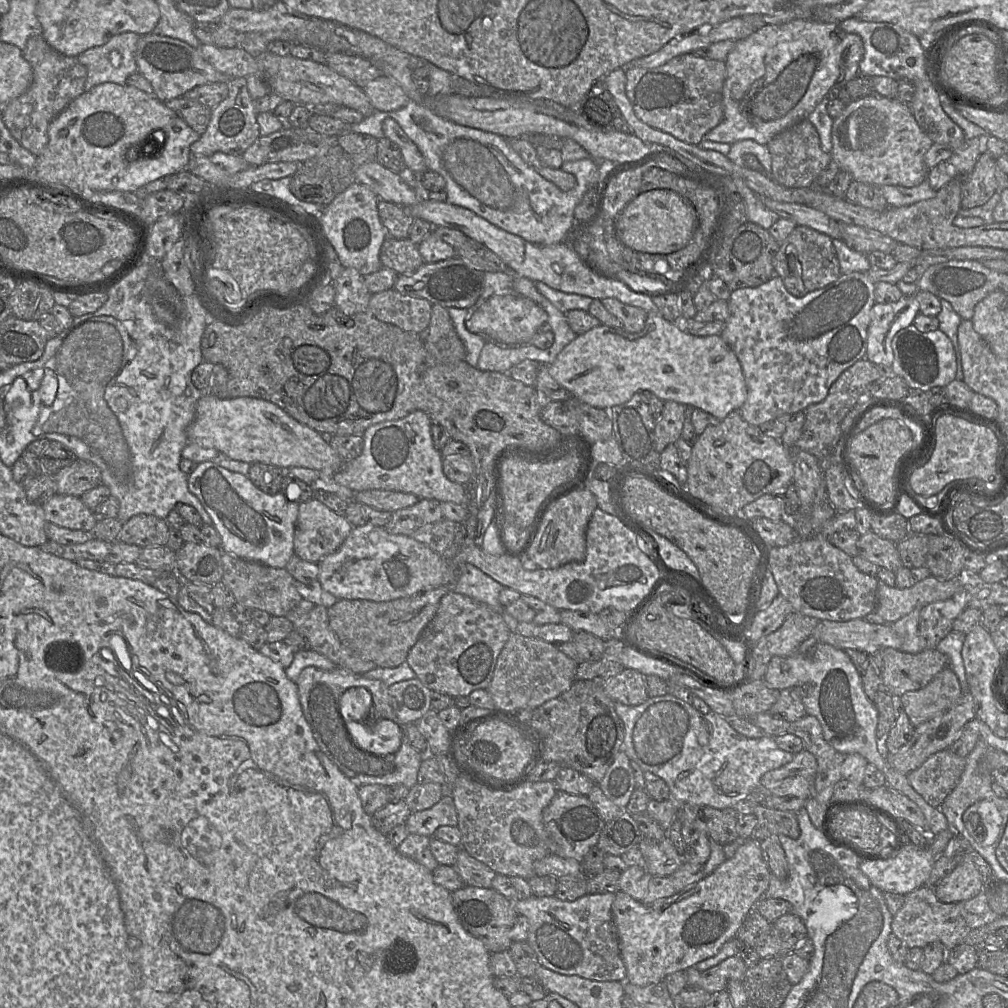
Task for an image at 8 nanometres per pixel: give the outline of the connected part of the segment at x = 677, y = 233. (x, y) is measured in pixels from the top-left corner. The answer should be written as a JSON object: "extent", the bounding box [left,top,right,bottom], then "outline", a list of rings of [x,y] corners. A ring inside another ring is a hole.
{"extent":[616,189,698,254],"outline":[[[654,189],[638,194],[619,214],[616,234],[633,251],[671,254],[684,248],[698,226],[698,216],[688,200],[668,189]]]}

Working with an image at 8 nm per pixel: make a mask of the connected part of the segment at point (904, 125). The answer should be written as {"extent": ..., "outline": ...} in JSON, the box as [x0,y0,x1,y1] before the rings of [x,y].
{"extent":[831,93,933,188],"outline":[[[873,93],[847,104],[841,115],[833,120],[831,137],[831,160],[838,164],[840,170],[850,173],[855,181],[876,186],[898,185],[910,188],[921,184],[928,176],[929,169],[924,162],[924,155],[933,142],[919,127],[909,106],[895,98]]]}

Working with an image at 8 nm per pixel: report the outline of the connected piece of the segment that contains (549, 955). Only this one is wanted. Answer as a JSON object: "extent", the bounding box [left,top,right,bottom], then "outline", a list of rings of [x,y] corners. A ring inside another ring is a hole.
{"extent":[514,893,627,982],"outline":[[[614,893],[586,894],[574,901],[562,901],[555,896],[531,896],[526,900],[514,901],[514,908],[529,922],[526,941],[540,965],[563,975],[577,975],[600,982],[624,982],[627,971],[612,915],[614,900]]]}

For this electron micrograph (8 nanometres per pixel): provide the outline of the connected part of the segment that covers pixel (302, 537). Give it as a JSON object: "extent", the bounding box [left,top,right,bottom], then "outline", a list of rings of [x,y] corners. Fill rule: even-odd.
{"extent":[294,498,352,563],"outline":[[[311,498],[299,504],[294,533],[294,555],[318,563],[335,552],[352,531],[343,514],[335,513]]]}

